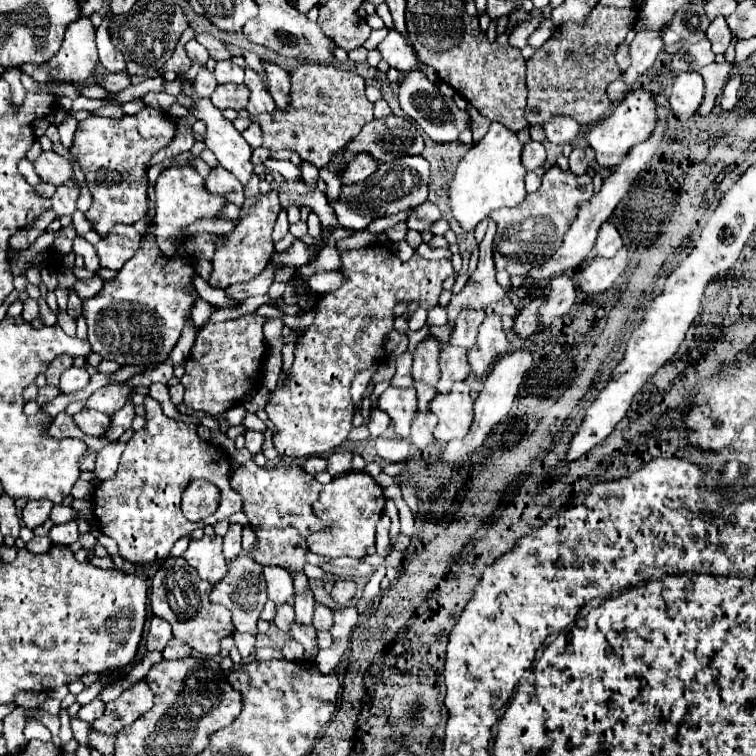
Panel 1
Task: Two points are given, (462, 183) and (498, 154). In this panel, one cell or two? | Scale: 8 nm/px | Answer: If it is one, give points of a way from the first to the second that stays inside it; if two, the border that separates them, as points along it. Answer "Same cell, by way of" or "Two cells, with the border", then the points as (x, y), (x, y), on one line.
Same cell, by way of (477, 162)

